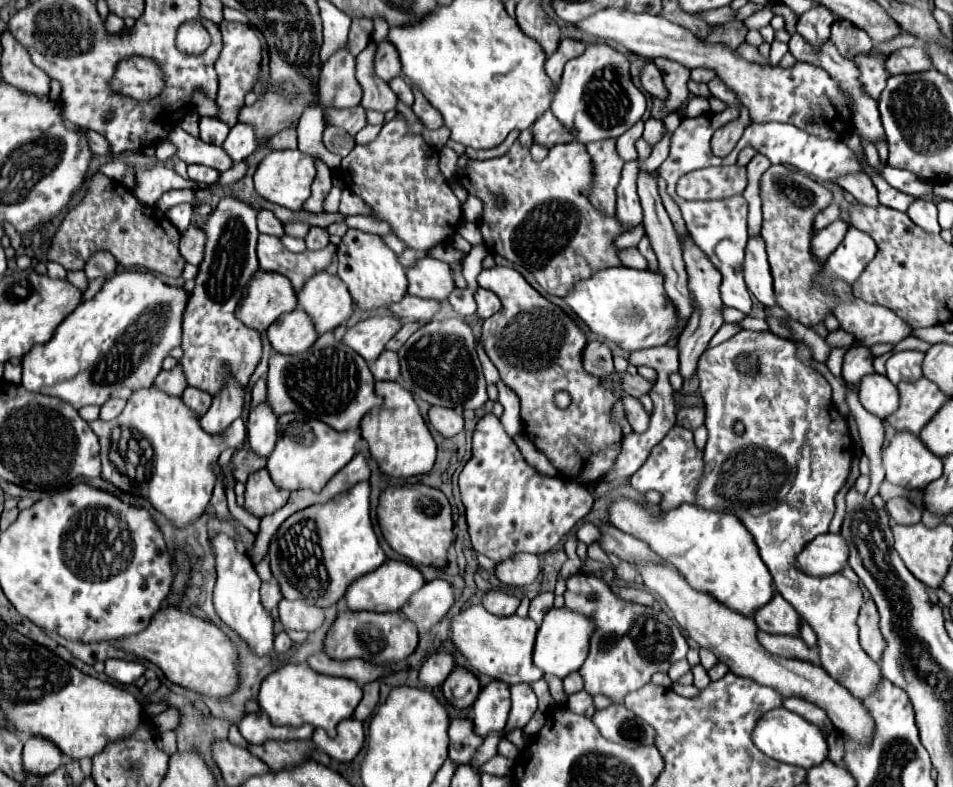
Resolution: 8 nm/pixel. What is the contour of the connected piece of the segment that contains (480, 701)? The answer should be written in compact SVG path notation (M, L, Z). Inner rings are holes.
M491 681L487 687L481 689L477 701L473 703L475 733L487 739L489 733L505 731L509 709L509 685L501 681Z

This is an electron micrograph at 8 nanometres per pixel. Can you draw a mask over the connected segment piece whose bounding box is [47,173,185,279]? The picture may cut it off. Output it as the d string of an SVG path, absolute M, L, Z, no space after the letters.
M95 173L89 181L85 197L59 225L47 259L63 265L67 271L81 271L91 255L97 251L109 251L125 269L139 269L177 279L185 267L185 261L181 261L183 257L177 249L179 237L181 233L171 225L163 211L137 203L133 193L123 183Z

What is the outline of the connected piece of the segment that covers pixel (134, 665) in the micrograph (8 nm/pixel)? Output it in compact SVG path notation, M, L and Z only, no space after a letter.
M107 659L105 661L105 675L119 683L133 683L143 673L145 673L145 667L139 661L125 661L125 659Z

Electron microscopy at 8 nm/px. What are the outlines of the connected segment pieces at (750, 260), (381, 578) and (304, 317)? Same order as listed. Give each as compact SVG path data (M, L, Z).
M749 237L749 243L747 243L747 249L745 249L743 275L745 275L747 289L765 307L777 305L775 291L773 291L773 277L771 277L771 271L769 271L765 243L761 241L761 237Z
M385 561L379 569L367 573L365 577L355 579L345 593L345 603L351 611L375 611L375 613L387 613L387 611L399 611L417 589L425 585L423 575L405 561Z
M295 309L293 313L279 317L267 329L267 337L277 353L293 355L309 349L309 345L317 341L319 333L315 331L311 317L303 309Z

